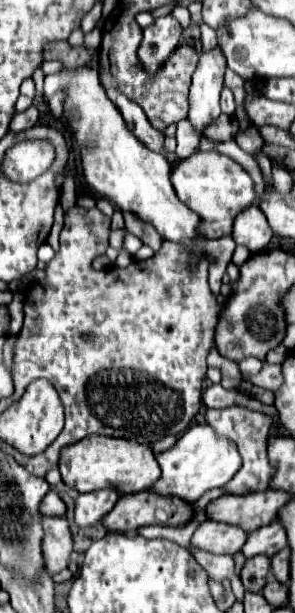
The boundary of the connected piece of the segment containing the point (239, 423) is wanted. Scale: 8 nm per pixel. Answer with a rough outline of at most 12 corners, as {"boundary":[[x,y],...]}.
{"boundary":[[206,408],[206,424],[236,442],[242,468],[224,494],[268,490],[272,416]]}

